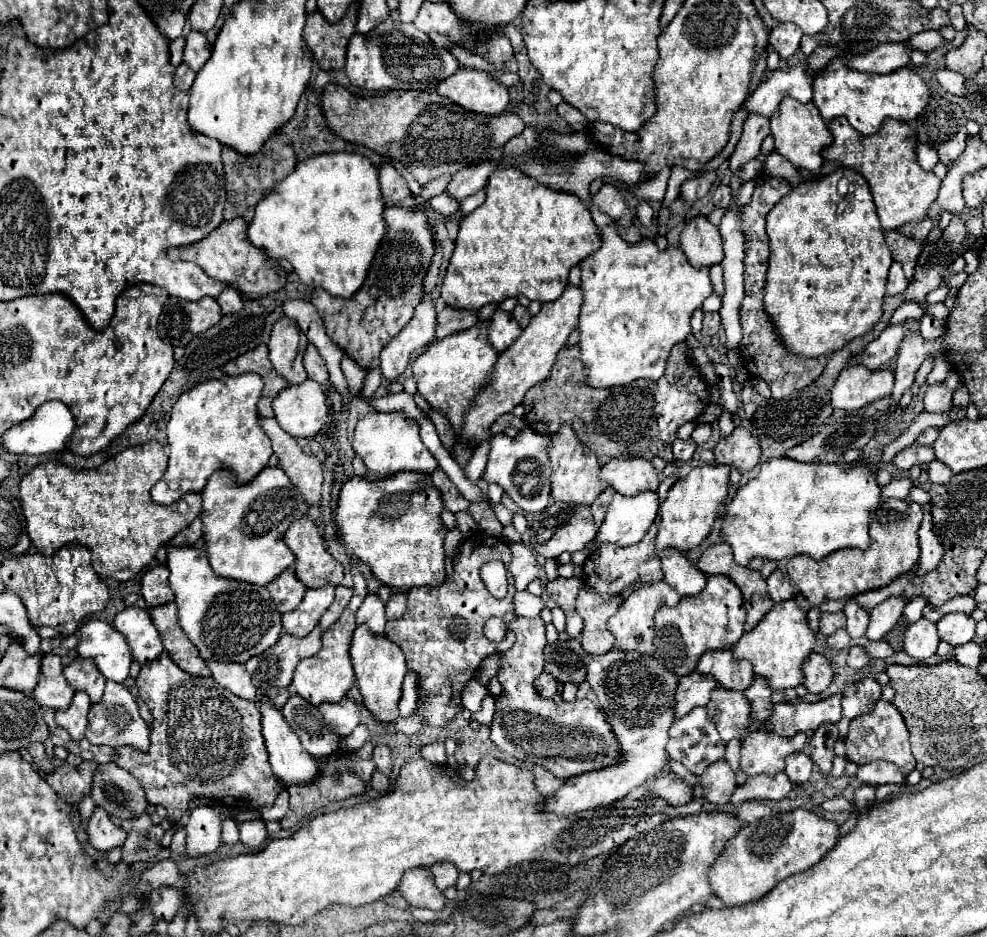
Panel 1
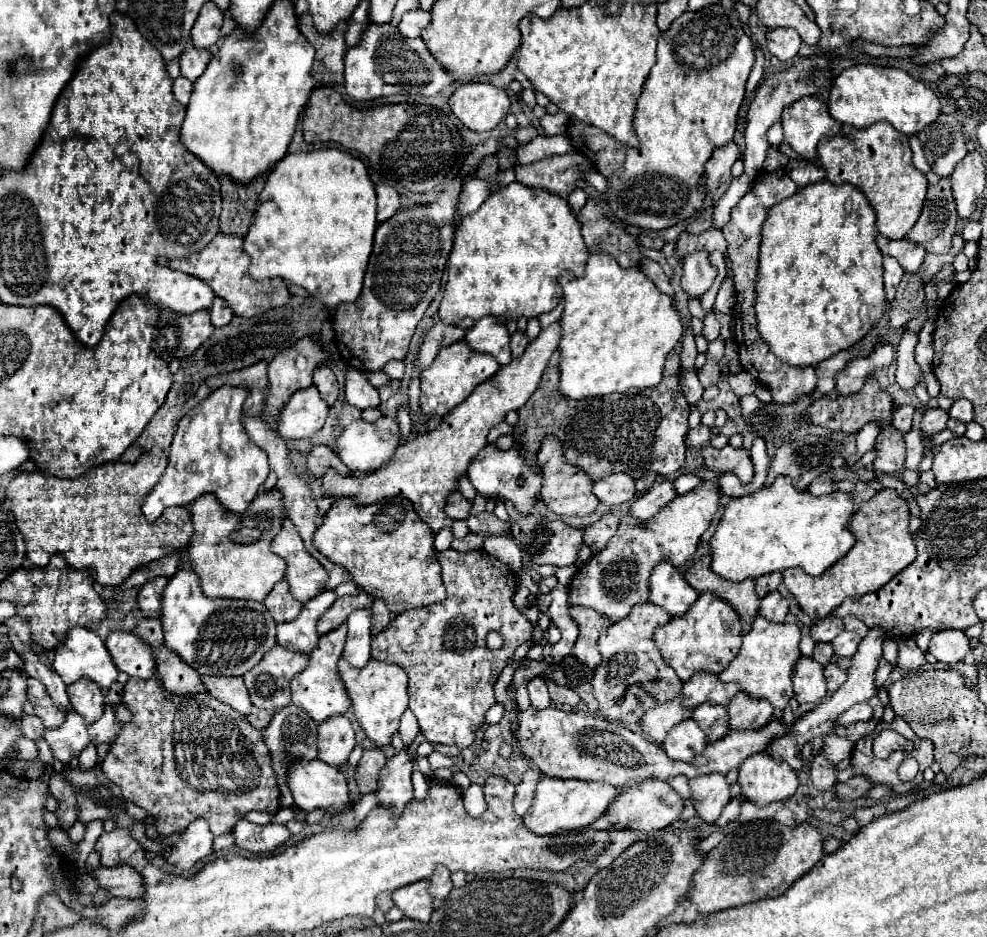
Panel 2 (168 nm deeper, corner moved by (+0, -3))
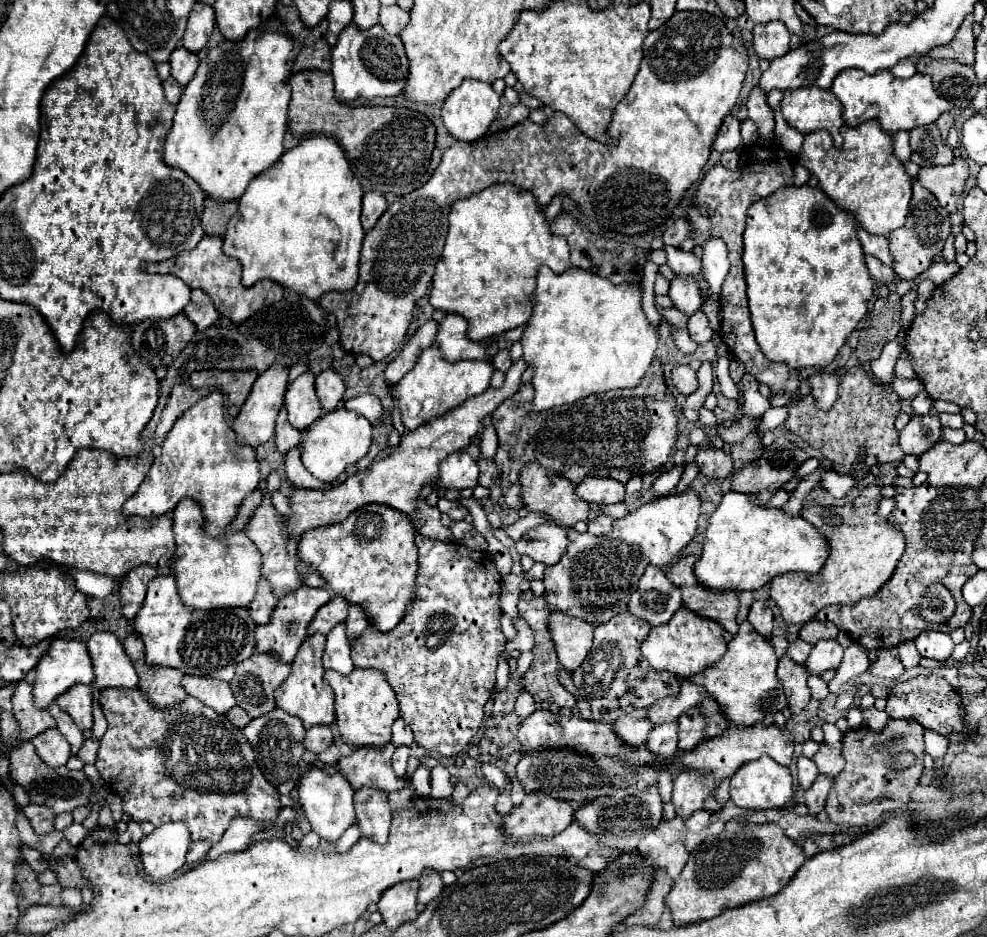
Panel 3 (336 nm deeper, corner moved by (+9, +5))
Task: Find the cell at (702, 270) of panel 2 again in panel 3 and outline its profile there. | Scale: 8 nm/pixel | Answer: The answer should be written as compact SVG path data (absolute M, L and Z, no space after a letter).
M676 275L670 281L670 293L668 297L672 299L674 307L684 311L688 317L700 309L702 305L702 295L700 295L700 285L692 275Z

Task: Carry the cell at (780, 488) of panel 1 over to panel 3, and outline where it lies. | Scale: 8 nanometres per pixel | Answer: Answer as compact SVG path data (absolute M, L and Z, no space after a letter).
M728 491L722 497L714 515L708 519L704 549L700 559L694 565L694 573L702 585L716 591L730 591L730 589L754 591L766 585L770 579L774 579L780 573L790 573L790 571L818 573L828 559L828 549L830 549L828 539L814 525L810 525L802 515L790 515L780 507L776 509L776 507L758 505L756 495Z

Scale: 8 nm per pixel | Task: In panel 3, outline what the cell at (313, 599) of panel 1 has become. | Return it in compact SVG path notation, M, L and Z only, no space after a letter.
M300 587L296 589L292 595L286 595L278 601L276 611L272 613L272 621L266 625L258 625L256 627L256 649L258 651L274 651L278 653L280 659L292 663L292 659L296 657L296 651L300 647L300 643L306 639L306 627L310 623L310 619L314 617L314 613L330 601L330 593L326 589L312 589L312 587Z

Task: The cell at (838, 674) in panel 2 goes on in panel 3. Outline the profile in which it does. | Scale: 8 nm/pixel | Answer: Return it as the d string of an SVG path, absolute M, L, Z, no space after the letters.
M810 675L808 685L812 689L814 699L826 699L828 697L828 687L826 687L826 681L822 679L822 675Z

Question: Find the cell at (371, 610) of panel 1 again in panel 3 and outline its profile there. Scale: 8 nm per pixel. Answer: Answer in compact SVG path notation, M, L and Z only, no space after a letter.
M338 623L328 635L326 649L322 655L322 663L326 669L340 671L342 675L348 675L354 669L352 657L350 657L350 643L346 637L346 625Z

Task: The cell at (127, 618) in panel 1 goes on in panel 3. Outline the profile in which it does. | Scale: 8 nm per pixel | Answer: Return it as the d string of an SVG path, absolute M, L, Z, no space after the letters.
M96 631L92 633L86 645L92 655L92 663L96 671L94 683L98 683L100 689L138 685L138 673L114 633Z

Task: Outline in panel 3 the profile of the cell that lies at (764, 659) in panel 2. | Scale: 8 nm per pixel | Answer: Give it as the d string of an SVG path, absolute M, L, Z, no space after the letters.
M744 621L738 633L728 643L722 659L712 667L704 669L702 673L694 675L692 681L708 689L708 693L722 705L722 711L726 711L732 723L748 727L756 721L762 721L768 713L776 713L786 707L786 695L780 679L776 677L776 665L778 657L770 639L756 633L750 621Z

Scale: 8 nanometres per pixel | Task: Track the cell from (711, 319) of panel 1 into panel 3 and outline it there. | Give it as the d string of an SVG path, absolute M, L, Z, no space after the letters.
M696 311L690 321L688 321L688 333L696 343L706 343L712 339L714 331L708 325L708 317L704 315L704 311Z

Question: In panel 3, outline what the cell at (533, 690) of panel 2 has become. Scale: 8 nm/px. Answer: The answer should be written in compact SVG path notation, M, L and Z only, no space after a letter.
M520 689L518 691L518 699L516 699L516 713L522 717L522 719L526 719L530 713L534 713L536 711L536 703L534 703L534 699L532 699L532 695L526 691L526 689Z

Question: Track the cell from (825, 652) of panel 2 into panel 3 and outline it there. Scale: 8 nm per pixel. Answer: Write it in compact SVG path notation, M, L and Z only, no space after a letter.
M796 639L790 643L790 649L788 649L788 657L792 657L796 663L804 663L812 651L812 643L806 643L802 639Z

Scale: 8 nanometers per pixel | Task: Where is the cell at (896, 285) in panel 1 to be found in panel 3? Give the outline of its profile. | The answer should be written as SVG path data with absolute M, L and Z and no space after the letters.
M866 255L866 263L868 263L870 275L872 275L874 281L888 285L888 283L892 283L892 281L896 279L894 269L892 269L892 267L886 267L884 263L880 263L880 259L874 259L872 255Z

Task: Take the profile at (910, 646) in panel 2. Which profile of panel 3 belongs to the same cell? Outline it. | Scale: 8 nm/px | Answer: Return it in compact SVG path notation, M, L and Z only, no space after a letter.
M890 647L890 649L880 649L878 651L878 659L872 663L872 673L874 675L880 675L880 677L886 677L886 679L898 679L906 667L902 665L898 653L896 653L896 647Z

